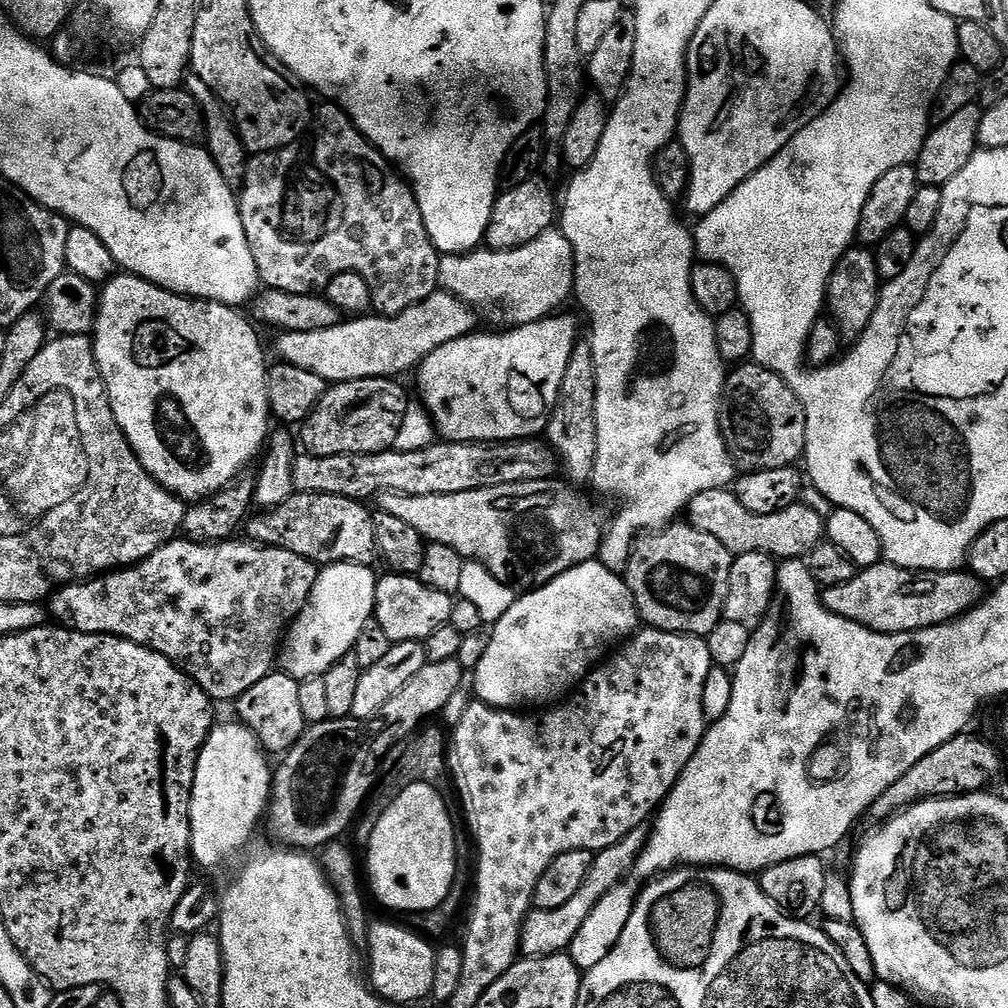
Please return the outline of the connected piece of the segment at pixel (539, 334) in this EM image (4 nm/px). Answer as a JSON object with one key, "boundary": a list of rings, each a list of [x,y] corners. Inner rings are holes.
{"boundary":[[[560,315],[546,316],[542,320],[535,320],[529,324],[517,324],[504,330],[508,332],[477,331],[475,334],[458,338],[454,342],[446,342],[446,346],[438,346],[438,350],[434,350],[434,354],[427,356],[420,364],[415,376],[417,375],[416,384],[420,387],[420,396],[424,399],[423,411],[432,420],[435,431],[446,440],[474,442],[475,444],[489,444],[495,440],[526,440],[539,437],[547,429],[548,415],[552,413],[552,408],[556,405],[558,390],[562,386],[562,374],[566,374],[566,362],[570,362],[570,354],[578,343],[575,322],[568,316]]]}

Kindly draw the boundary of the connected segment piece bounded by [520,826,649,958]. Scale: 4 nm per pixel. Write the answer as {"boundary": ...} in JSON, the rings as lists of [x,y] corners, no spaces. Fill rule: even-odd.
{"boundary":[[[641,826],[630,830],[626,838],[614,842],[614,846],[606,846],[601,852],[592,857],[592,865],[586,874],[586,882],[574,893],[574,898],[567,900],[558,910],[538,910],[533,908],[524,920],[520,931],[520,952],[525,957],[534,956],[558,956],[567,953],[571,949],[578,930],[582,930],[582,922],[590,918],[590,910],[602,902],[602,898],[614,886],[623,884],[632,876],[632,868],[636,865],[636,859],[642,854],[642,850],[648,841],[649,829]]]}

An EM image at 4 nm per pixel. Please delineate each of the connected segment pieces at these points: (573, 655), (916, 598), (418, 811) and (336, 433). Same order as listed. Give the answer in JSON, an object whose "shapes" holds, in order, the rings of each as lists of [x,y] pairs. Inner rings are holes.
{"shapes":[[[[599,559],[574,566],[550,583],[525,591],[510,610],[502,614],[499,622],[491,625],[486,654],[482,654],[482,662],[478,662],[474,670],[479,703],[505,710],[555,705],[605,659],[609,649],[633,635],[640,623],[640,613],[636,611],[636,603],[623,575],[610,571]]],[[[881,562],[857,571],[850,582],[842,582],[842,586],[830,586],[823,589],[824,605],[834,614],[847,620],[853,620],[868,628],[872,632],[898,634],[899,632],[913,632],[930,626],[945,624],[957,620],[964,612],[976,607],[985,595],[985,585],[967,570],[953,570],[950,572],[912,572],[908,568],[899,568],[897,564]]],[[[421,782],[406,786],[384,811],[382,818],[378,818],[374,834],[366,841],[372,892],[396,912],[429,912],[454,892],[456,828],[452,825],[447,802],[434,785]]],[[[387,376],[362,378],[341,384],[332,384],[318,402],[314,411],[305,418],[298,432],[298,444],[309,456],[333,456],[334,454],[374,454],[387,452],[397,447],[402,418],[409,415],[408,396],[395,379]]]]}

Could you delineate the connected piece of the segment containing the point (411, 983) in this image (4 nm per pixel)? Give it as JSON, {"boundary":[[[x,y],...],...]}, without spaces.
{"boundary":[[[373,923],[368,929],[366,972],[370,977],[370,987],[381,1000],[387,1000],[392,1006],[427,1001],[434,986],[437,949],[431,948],[428,945],[431,943],[419,931],[409,928],[403,928],[400,924]]]}

